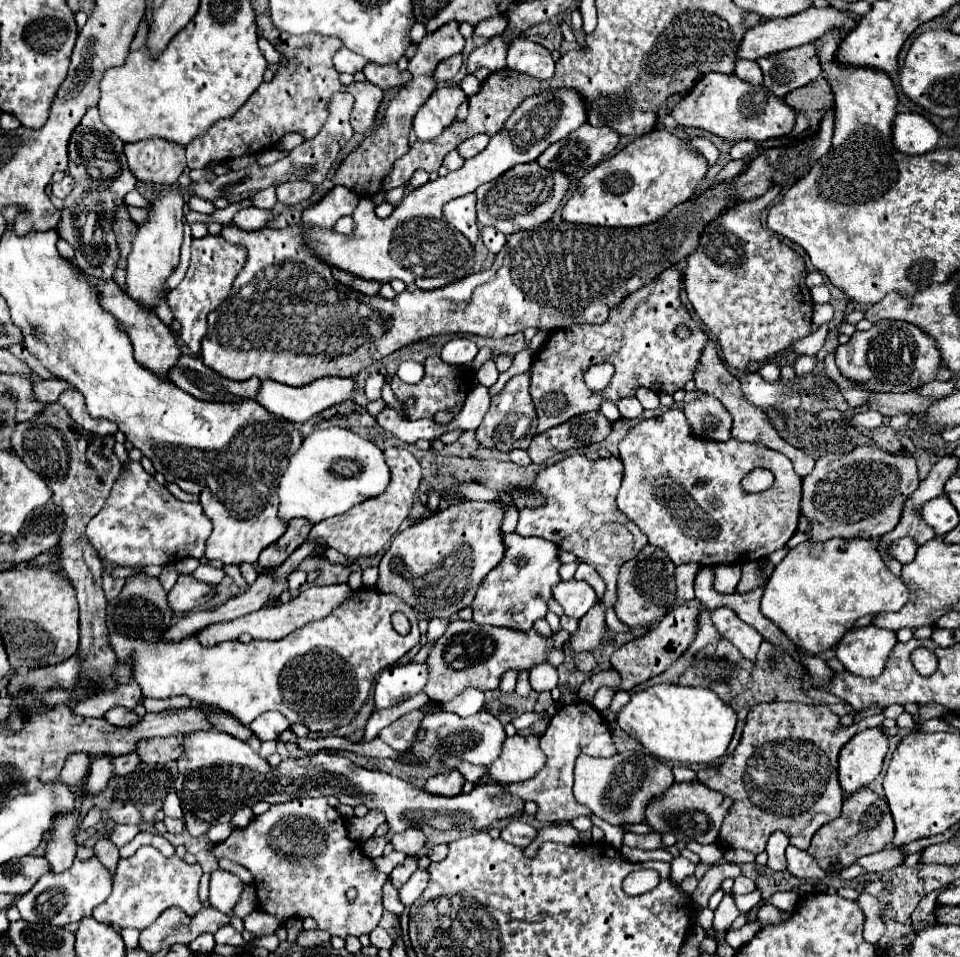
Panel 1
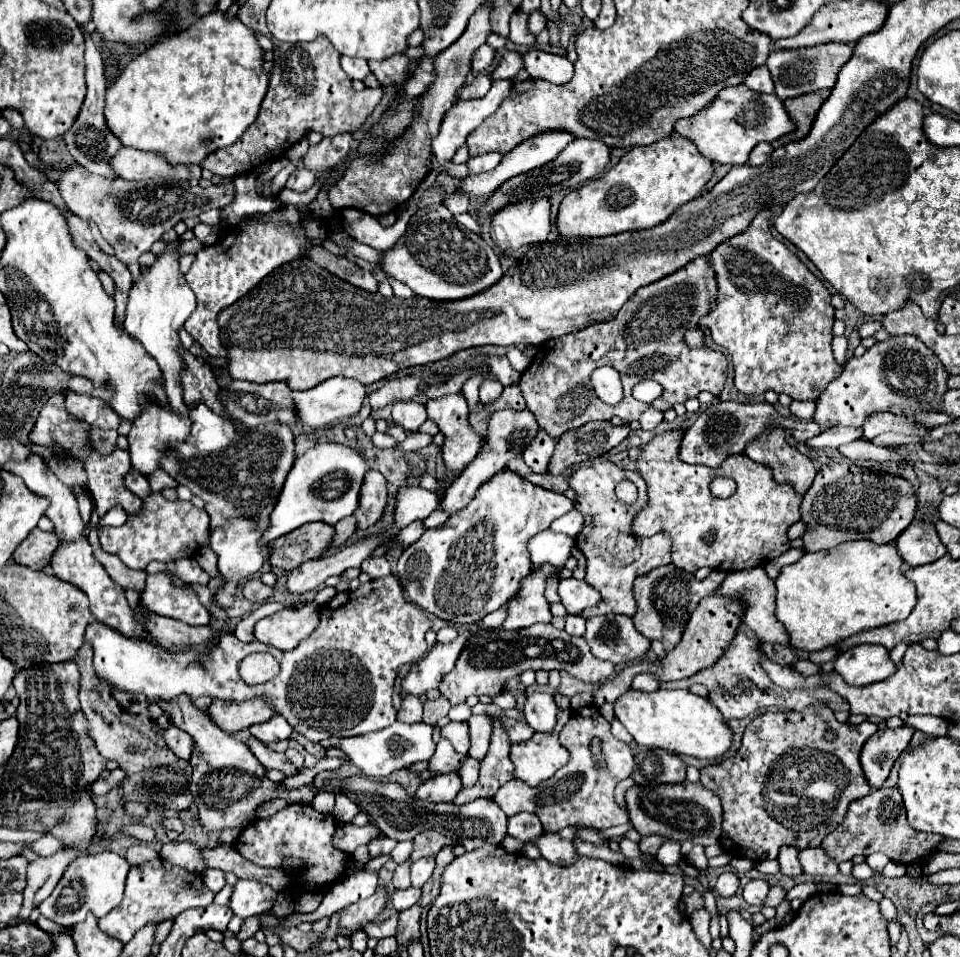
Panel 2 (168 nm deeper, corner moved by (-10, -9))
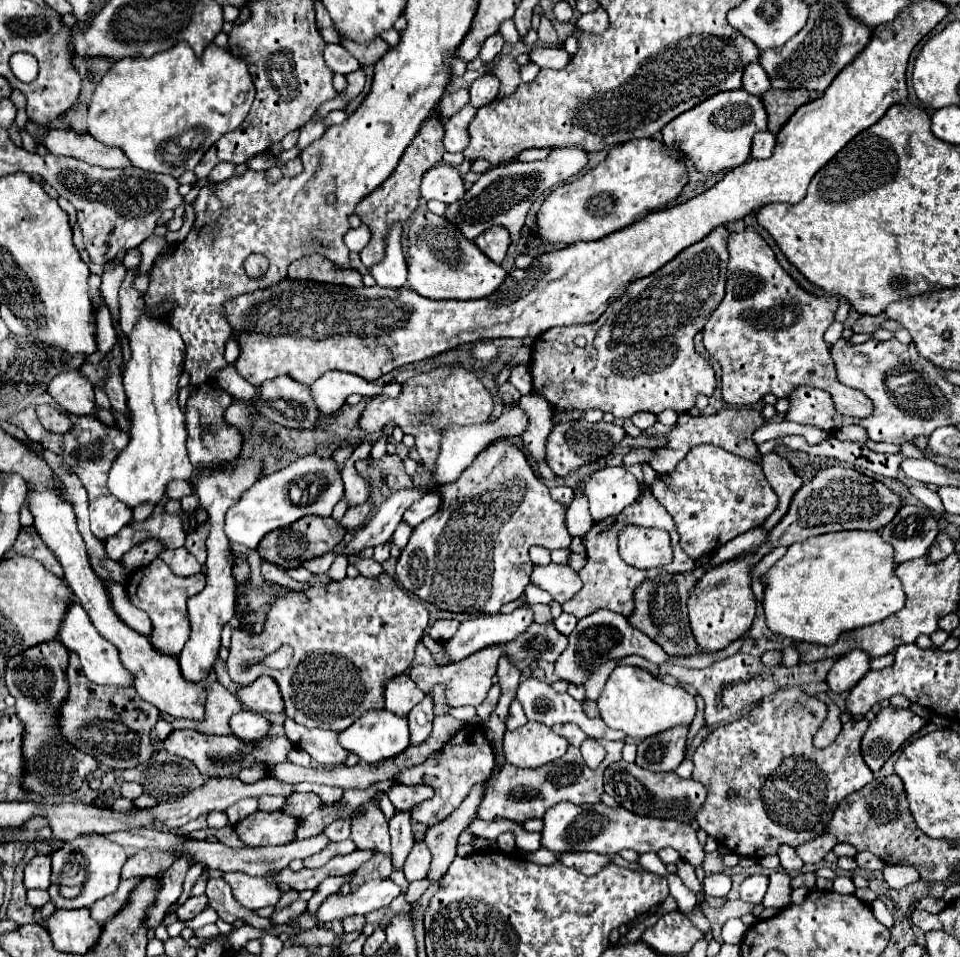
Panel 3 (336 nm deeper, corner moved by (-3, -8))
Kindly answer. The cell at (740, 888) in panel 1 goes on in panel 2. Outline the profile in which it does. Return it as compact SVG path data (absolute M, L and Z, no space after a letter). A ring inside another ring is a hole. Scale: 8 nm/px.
M749 880L745 886L743 886L743 898L745 902L749 904L763 904L765 898L767 898L767 892L769 892L769 884L767 880Z

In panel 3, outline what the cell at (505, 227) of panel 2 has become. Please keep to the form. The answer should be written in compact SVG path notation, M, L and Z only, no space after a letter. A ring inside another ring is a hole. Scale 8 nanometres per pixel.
M494 225L488 231L484 231L482 235L478 235L474 239L474 243L478 245L480 251L486 253L486 257L490 257L494 263L502 263L502 259L506 257L506 251L510 247L510 233L506 227L502 225Z

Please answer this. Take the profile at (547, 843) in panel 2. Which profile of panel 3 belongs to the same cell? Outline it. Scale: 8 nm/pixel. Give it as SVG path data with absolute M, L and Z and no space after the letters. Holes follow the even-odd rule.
M560 853L556 857L562 865L572 867L584 875L594 875L604 865L610 863L610 859L606 855L598 855L598 853Z

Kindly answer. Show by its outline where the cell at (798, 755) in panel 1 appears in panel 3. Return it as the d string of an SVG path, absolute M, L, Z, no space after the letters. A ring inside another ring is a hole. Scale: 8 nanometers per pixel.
M792 687L766 697L742 719L714 729L692 755L692 779L700 781L708 791L706 801L698 811L700 829L704 829L728 851L752 859L772 855L784 843L798 847L822 835L840 801L872 781L872 771L860 755L860 741L868 721L860 719L844 723L840 735L830 747L816 749L812 745L812 737L824 719L826 705L816 697L806 695L800 687ZM730 791L734 791L734 797L728 795Z

